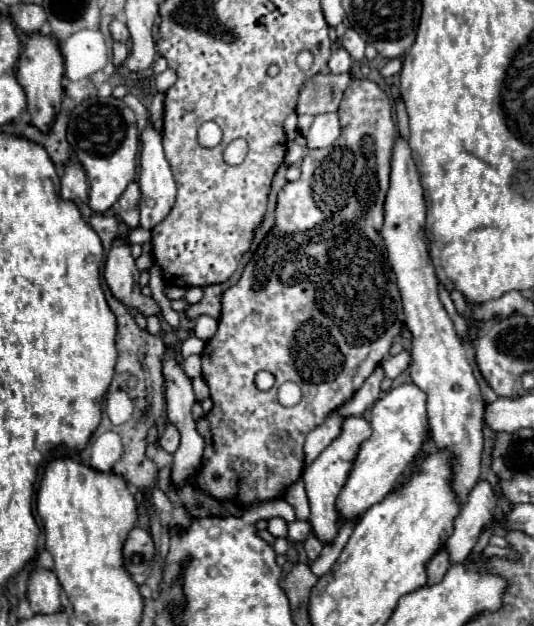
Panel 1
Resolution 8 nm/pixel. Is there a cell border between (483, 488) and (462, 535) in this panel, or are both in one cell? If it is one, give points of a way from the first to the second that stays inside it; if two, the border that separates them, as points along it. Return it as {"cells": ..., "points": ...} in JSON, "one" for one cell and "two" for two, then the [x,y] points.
{"cells":"one","points":[[475,514]]}

